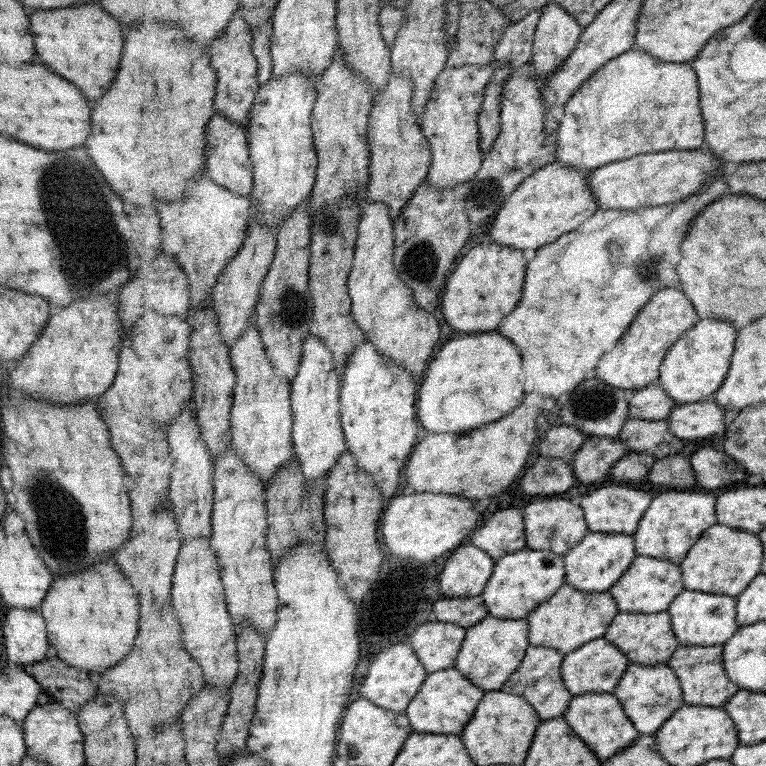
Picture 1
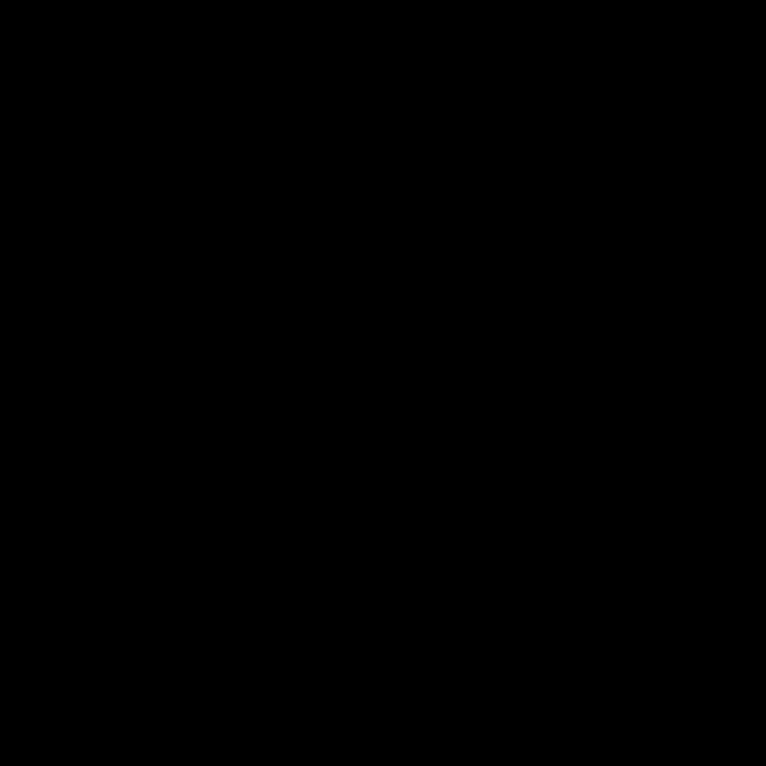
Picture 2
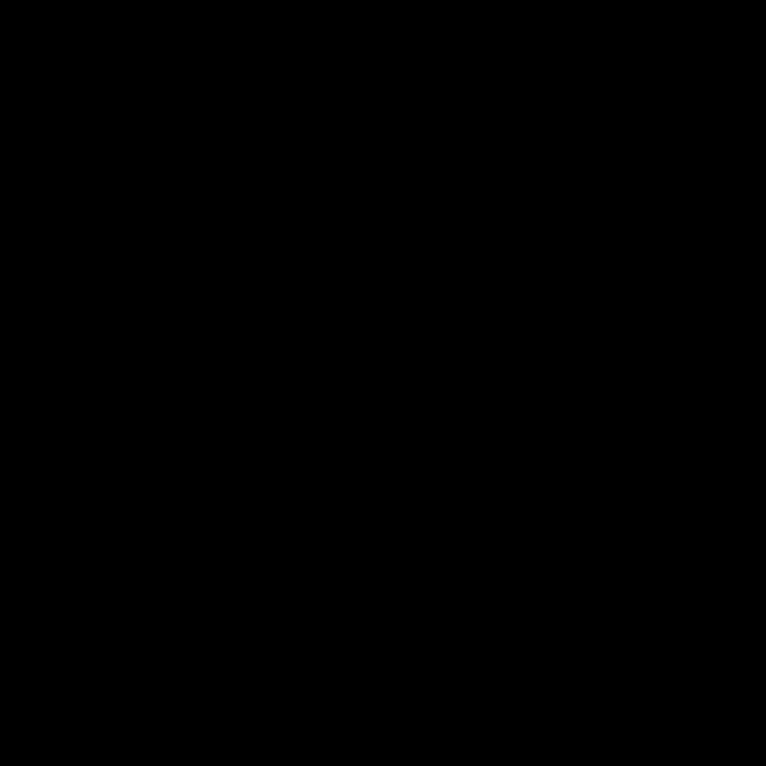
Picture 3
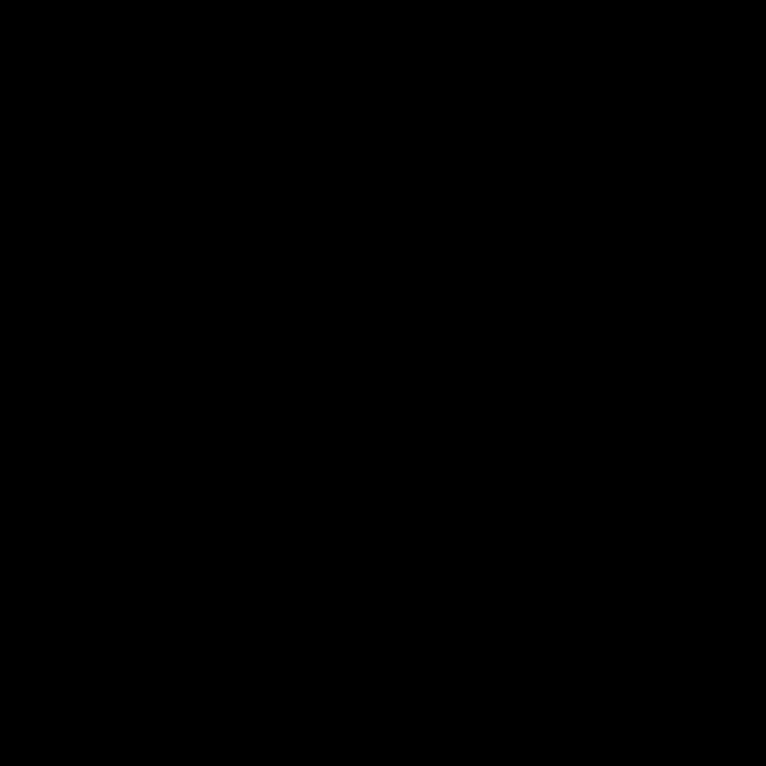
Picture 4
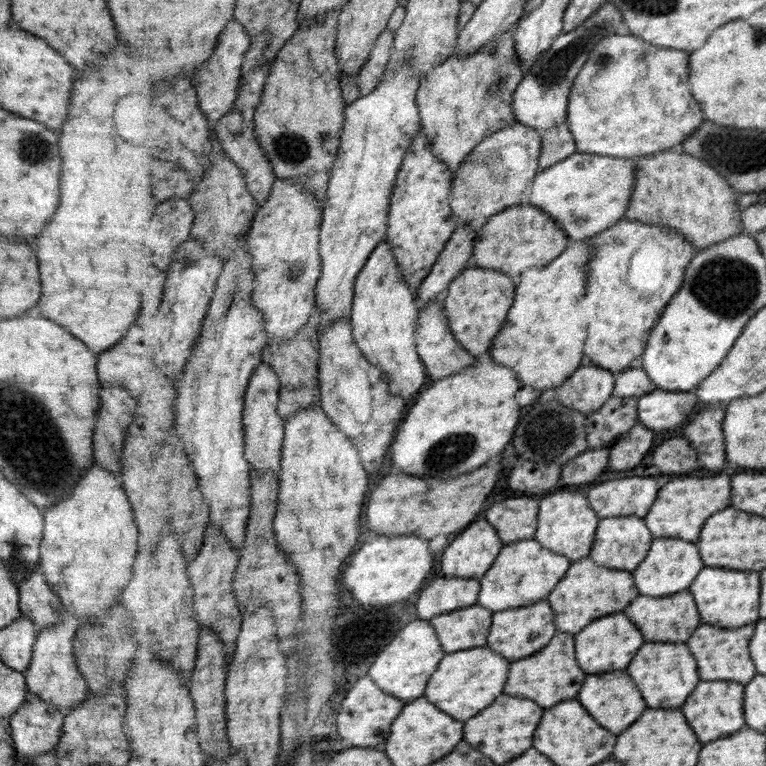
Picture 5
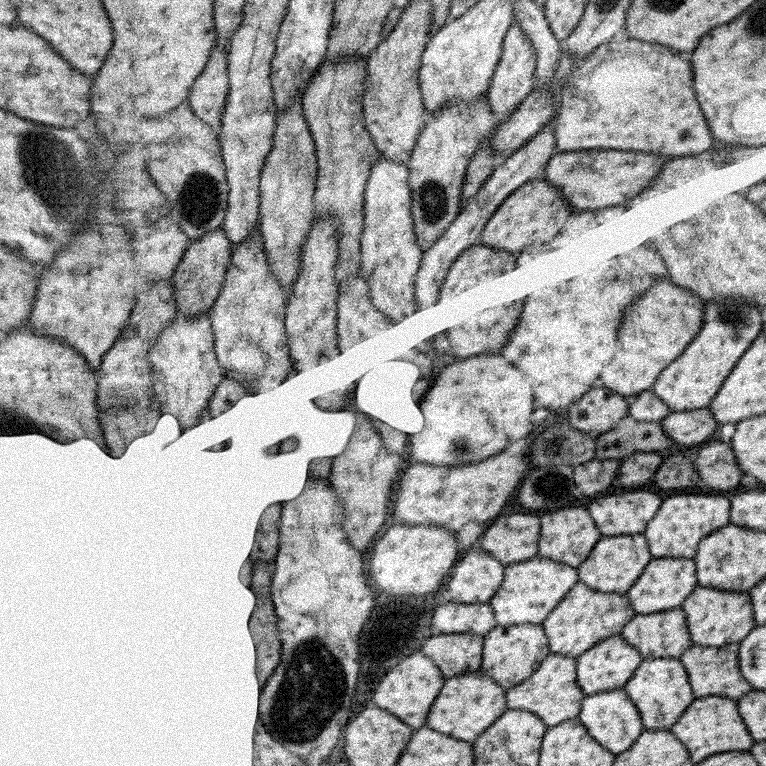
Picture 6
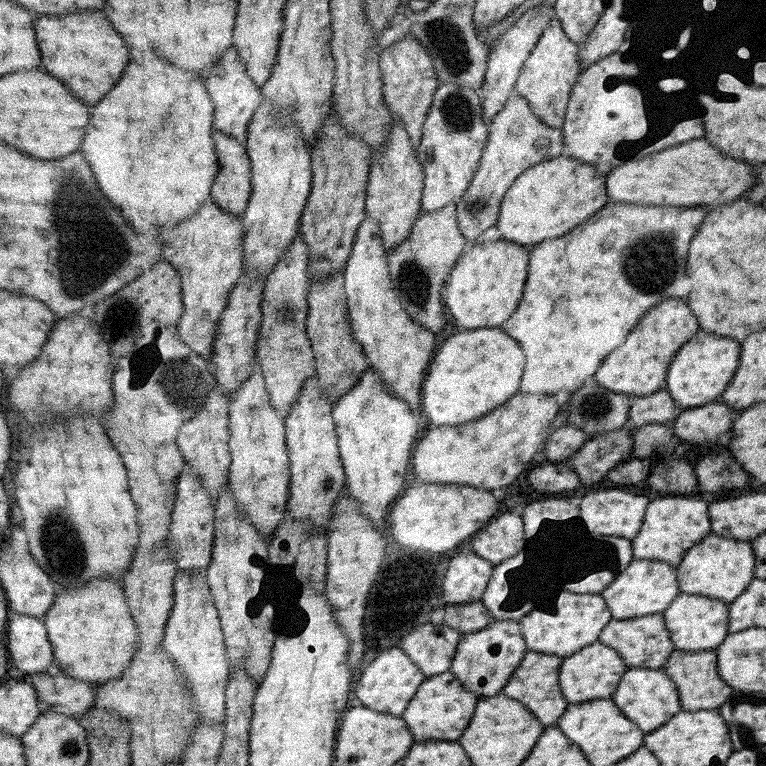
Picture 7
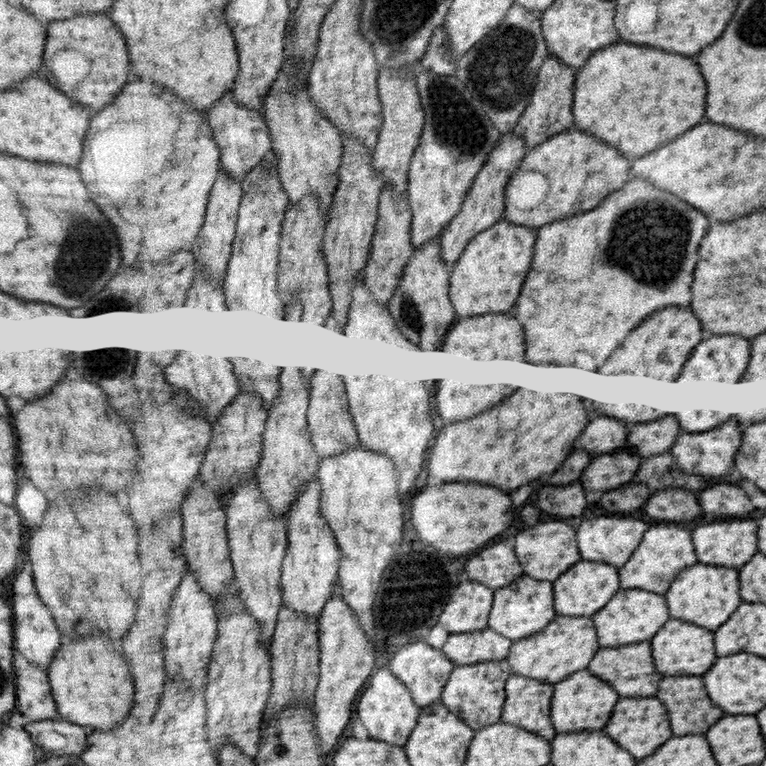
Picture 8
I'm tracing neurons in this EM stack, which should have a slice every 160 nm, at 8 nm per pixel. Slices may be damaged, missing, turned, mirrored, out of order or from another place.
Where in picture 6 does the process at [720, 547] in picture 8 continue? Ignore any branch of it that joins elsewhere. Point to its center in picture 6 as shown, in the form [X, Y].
[764, 511]

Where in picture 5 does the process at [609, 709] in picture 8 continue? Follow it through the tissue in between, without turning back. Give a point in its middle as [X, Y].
[610, 644]

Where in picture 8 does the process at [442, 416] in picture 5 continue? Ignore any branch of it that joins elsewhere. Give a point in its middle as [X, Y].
[486, 349]

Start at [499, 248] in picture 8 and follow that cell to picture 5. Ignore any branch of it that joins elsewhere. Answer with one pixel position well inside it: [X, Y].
[478, 302]

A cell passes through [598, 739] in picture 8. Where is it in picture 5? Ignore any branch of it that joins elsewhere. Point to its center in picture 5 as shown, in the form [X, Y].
[615, 701]

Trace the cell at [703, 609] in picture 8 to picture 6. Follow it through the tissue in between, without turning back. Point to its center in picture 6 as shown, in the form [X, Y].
[737, 559]

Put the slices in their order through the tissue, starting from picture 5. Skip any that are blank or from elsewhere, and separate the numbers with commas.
5, 6, 1, 7, 8

